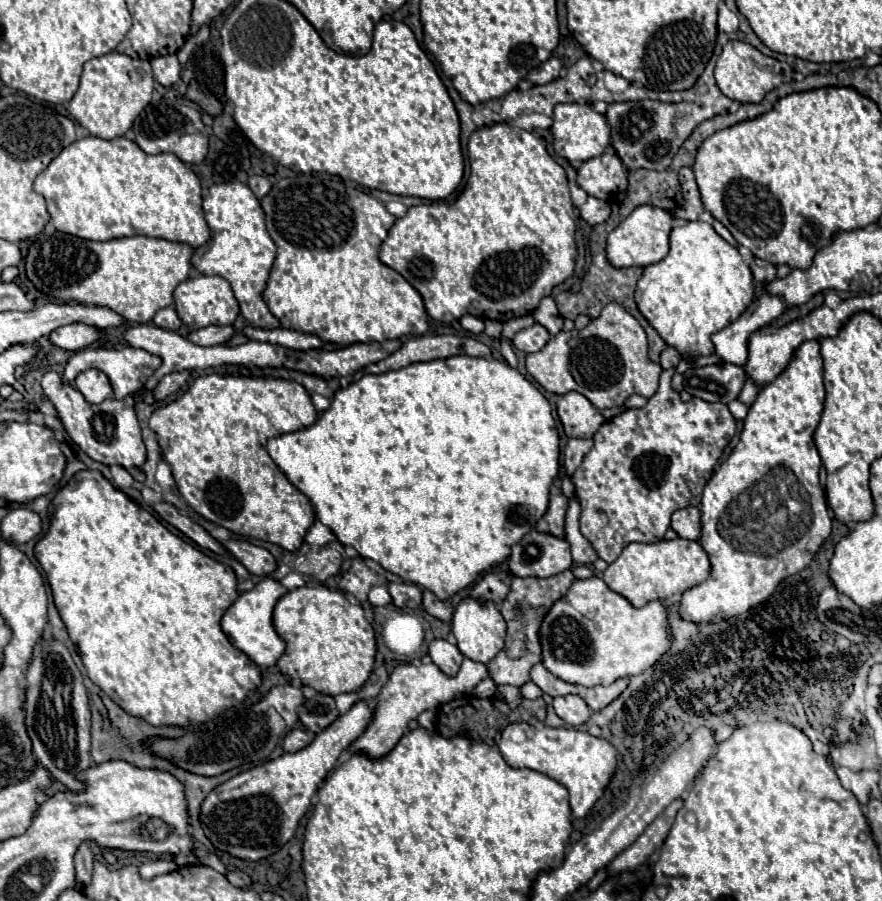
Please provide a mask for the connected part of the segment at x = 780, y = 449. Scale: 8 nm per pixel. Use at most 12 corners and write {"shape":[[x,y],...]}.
{"shape":[[818,340],[702,494],[712,572],[680,614],[768,600],[830,536]]}

